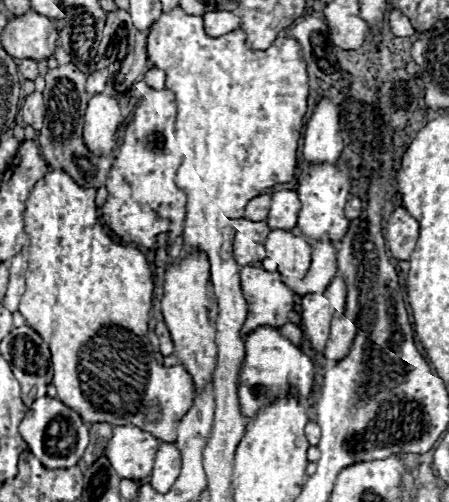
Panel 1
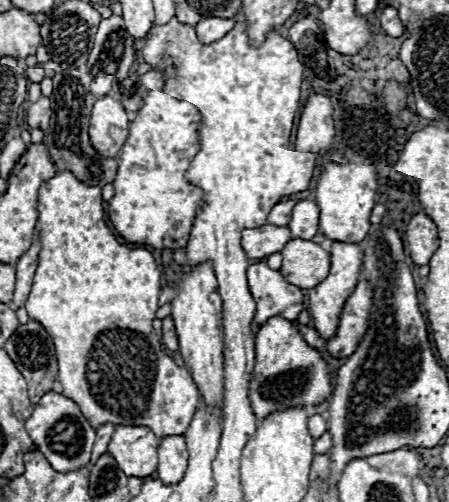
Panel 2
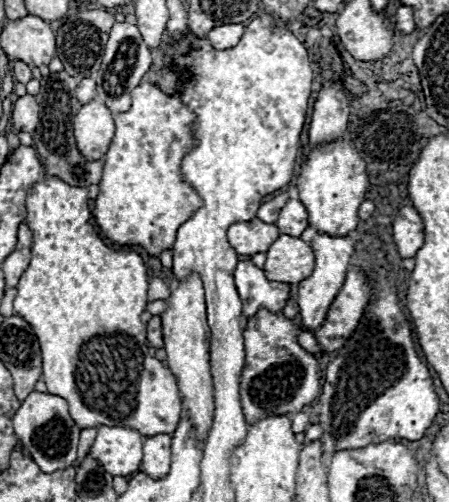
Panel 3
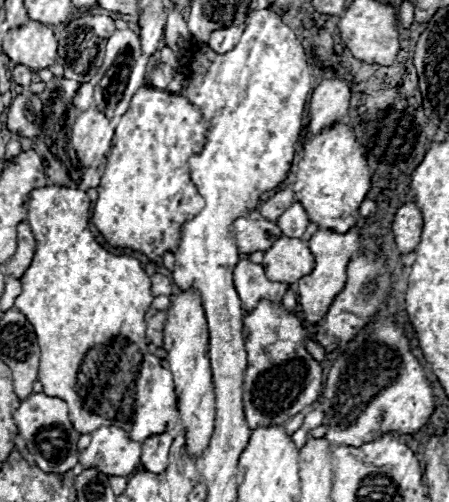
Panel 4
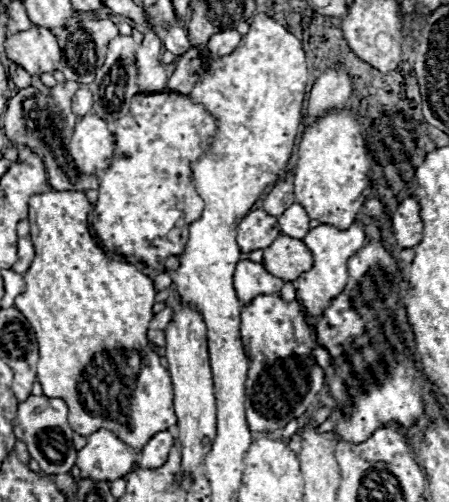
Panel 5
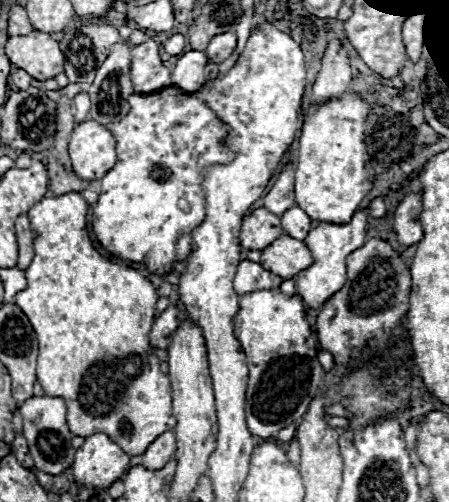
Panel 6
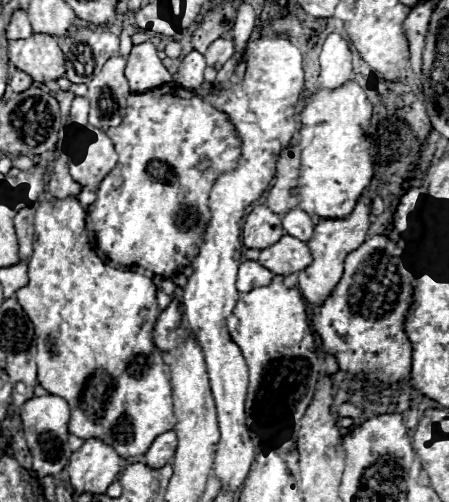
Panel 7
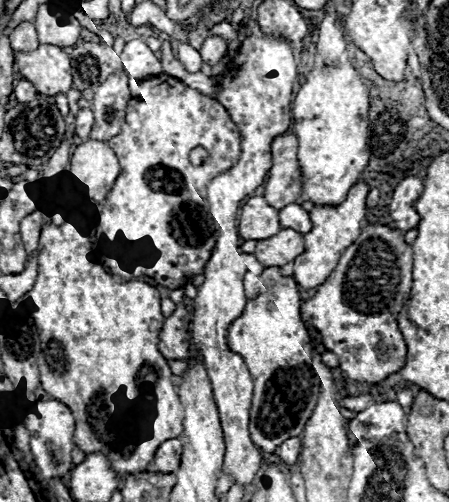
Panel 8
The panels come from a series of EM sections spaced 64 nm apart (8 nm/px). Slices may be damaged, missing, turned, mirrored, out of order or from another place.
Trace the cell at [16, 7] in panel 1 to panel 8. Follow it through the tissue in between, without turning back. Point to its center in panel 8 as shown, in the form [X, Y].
[24, 40]

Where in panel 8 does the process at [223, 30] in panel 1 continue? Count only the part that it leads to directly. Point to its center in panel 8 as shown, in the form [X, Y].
[214, 50]

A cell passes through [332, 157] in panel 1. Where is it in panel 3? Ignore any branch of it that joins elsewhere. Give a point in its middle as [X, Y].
[329, 121]

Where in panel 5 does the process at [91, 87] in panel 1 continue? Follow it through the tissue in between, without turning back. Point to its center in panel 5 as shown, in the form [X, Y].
[82, 104]

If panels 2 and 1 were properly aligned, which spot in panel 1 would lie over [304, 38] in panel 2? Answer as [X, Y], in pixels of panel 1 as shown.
[311, 35]

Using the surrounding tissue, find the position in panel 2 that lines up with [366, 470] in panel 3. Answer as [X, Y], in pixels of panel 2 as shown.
[380, 473]

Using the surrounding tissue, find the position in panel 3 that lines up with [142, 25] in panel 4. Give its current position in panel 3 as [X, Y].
[142, 25]

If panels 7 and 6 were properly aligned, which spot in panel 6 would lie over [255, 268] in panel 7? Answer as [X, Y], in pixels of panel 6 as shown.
[255, 268]

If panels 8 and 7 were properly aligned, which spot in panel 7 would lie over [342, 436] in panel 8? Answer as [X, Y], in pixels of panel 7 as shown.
[337, 428]

